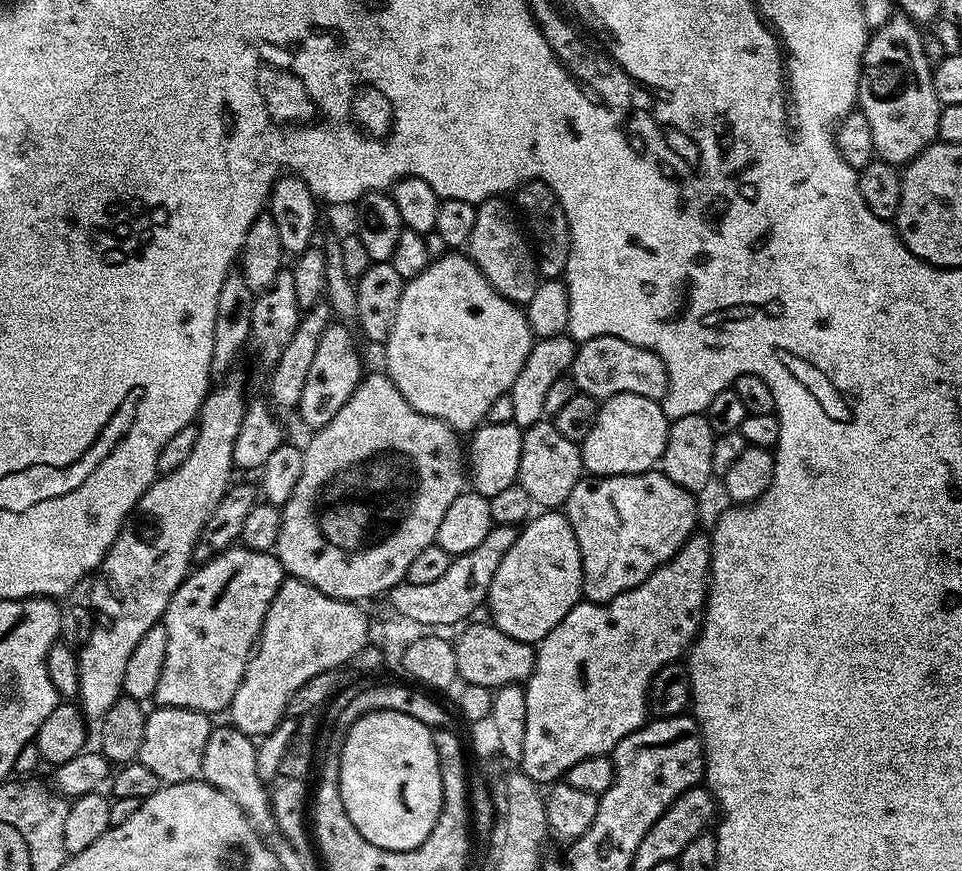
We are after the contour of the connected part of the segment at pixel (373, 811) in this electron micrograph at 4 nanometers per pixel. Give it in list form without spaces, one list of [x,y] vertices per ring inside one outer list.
[[[394,710],[367,712],[349,727],[341,746],[342,802],[346,806],[346,814],[350,814],[350,822],[354,822],[358,834],[362,834],[366,842],[382,850],[409,852],[422,846],[430,830],[434,830],[440,809],[444,807],[444,776],[438,766],[432,734],[433,729],[418,722],[418,718],[410,718],[410,714],[398,714]]]

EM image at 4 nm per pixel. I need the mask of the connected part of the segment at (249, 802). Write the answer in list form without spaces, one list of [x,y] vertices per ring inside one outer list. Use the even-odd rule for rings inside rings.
[[[231,726],[213,727],[210,738],[206,742],[206,750],[202,754],[200,767],[203,779],[222,790],[248,815],[248,820],[257,832],[270,834],[276,832],[276,817],[272,814],[270,792],[260,781],[260,768],[256,765],[256,748],[253,737],[242,734],[242,730]]]

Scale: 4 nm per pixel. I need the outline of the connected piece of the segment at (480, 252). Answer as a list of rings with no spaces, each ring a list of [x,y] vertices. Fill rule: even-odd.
[[[493,198],[476,205],[474,230],[466,245],[466,255],[475,262],[478,270],[482,270],[486,282],[490,282],[502,298],[511,304],[526,306],[530,298],[534,298],[538,283],[536,257],[513,205],[509,201],[508,205],[506,201],[504,198]]]

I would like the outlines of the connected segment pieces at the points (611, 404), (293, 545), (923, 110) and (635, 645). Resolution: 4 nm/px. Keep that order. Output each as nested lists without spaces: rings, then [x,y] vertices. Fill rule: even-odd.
[[[638,394],[611,396],[600,404],[594,426],[590,426],[590,434],[586,434],[584,443],[580,445],[585,473],[592,476],[625,476],[653,471],[664,453],[669,423],[663,407],[655,400]]]
[[[383,371],[372,372],[361,375],[360,384],[350,394],[346,406],[326,422],[326,426],[315,429],[311,433],[308,445],[303,445],[304,461],[302,462],[302,474],[298,479],[298,484],[294,487],[294,492],[290,494],[289,500],[282,507],[282,530],[278,534],[278,542],[274,549],[274,555],[280,560],[285,573],[289,577],[297,580],[304,580],[310,586],[314,586],[322,594],[326,594],[335,600],[350,600],[353,602],[365,602],[372,600],[375,596],[383,597],[389,593],[393,587],[403,583],[407,579],[410,564],[414,562],[426,546],[436,543],[438,526],[442,526],[442,518],[446,510],[450,510],[450,502],[458,498],[466,488],[466,448],[460,445],[461,437],[455,428],[452,428],[444,420],[439,420],[433,416],[422,414],[402,398],[398,386]],[[414,484],[414,490],[408,502],[402,503],[402,490],[410,489]]]
[[[894,14],[869,35],[860,63],[860,85],[856,99],[858,111],[866,114],[868,128],[874,130],[876,156],[887,164],[908,164],[923,148],[927,148],[937,139],[936,131],[942,105],[934,94],[932,70],[933,65],[929,64],[924,53],[924,36],[916,21],[909,16]]]
[[[702,532],[693,533],[667,563],[656,568],[639,586],[615,596],[607,604],[581,601],[566,614],[566,618],[562,618],[560,625],[549,636],[545,636],[543,640],[539,641],[536,668],[523,685],[526,694],[526,742],[522,746],[522,758],[518,764],[529,778],[541,786],[551,785],[553,782],[559,781],[575,764],[582,762],[582,758],[611,753],[616,744],[622,742],[622,738],[626,738],[626,734],[638,730],[645,724],[650,716],[649,689],[652,687],[652,680],[655,678],[656,672],[664,664],[679,661],[691,649],[696,633],[699,632],[700,625],[704,622],[704,604],[707,600],[707,590],[710,583],[711,563],[711,537],[705,533],[702,535]]]

